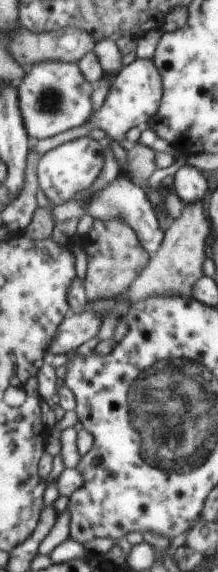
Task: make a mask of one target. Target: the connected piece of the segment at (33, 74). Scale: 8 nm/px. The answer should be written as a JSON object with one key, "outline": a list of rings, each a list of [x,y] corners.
{"outline":[[[46,61],[29,68],[27,77],[19,83],[21,105],[28,132],[34,142],[43,141],[66,131],[82,127],[94,116],[93,95],[98,85],[91,83],[82,72],[80,63]]]}

